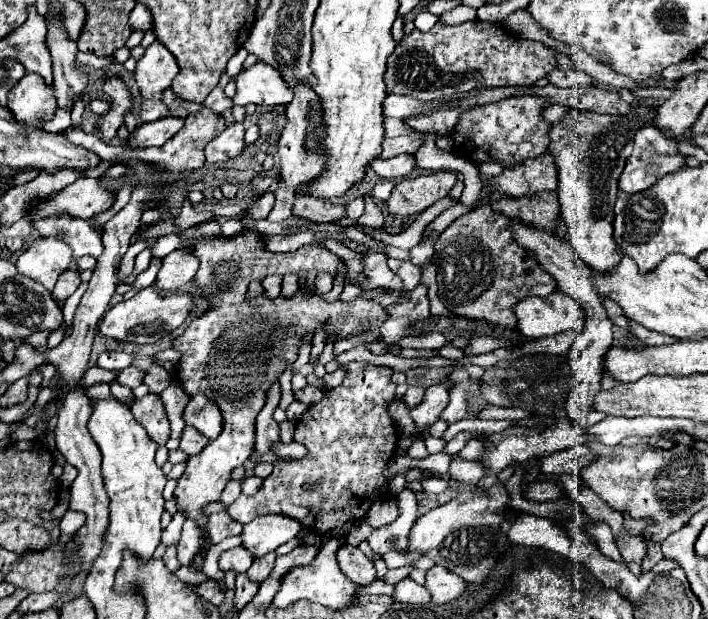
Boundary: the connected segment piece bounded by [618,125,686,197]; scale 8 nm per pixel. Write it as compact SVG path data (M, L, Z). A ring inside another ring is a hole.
M652 125L644 126L634 134L634 146L632 155L626 161L626 167L620 175L618 189L626 193L628 197L632 193L640 193L644 189L650 189L656 185L656 181L668 173L674 173L676 169L686 167L686 155L678 151L678 143L672 137L666 137L662 131L654 129Z

